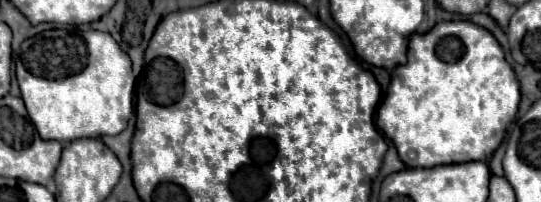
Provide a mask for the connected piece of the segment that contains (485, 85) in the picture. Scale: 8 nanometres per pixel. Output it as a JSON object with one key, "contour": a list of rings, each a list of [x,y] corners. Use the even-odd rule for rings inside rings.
{"contour":[[[443,21],[437,23],[429,33],[423,35],[411,35],[411,43],[409,43],[409,51],[407,51],[407,63],[395,67],[389,89],[387,89],[387,97],[383,99],[379,111],[377,111],[377,125],[383,129],[383,133],[395,143],[401,161],[407,167],[435,167],[435,165],[451,165],[451,163],[465,163],[465,161],[487,161],[491,159],[493,151],[499,147],[499,143],[503,141],[505,129],[507,125],[515,119],[517,115],[517,107],[519,107],[519,81],[511,69],[511,65],[505,59],[505,53],[501,49],[501,45],[497,43],[497,39],[485,29],[479,27],[471,21]]]}

